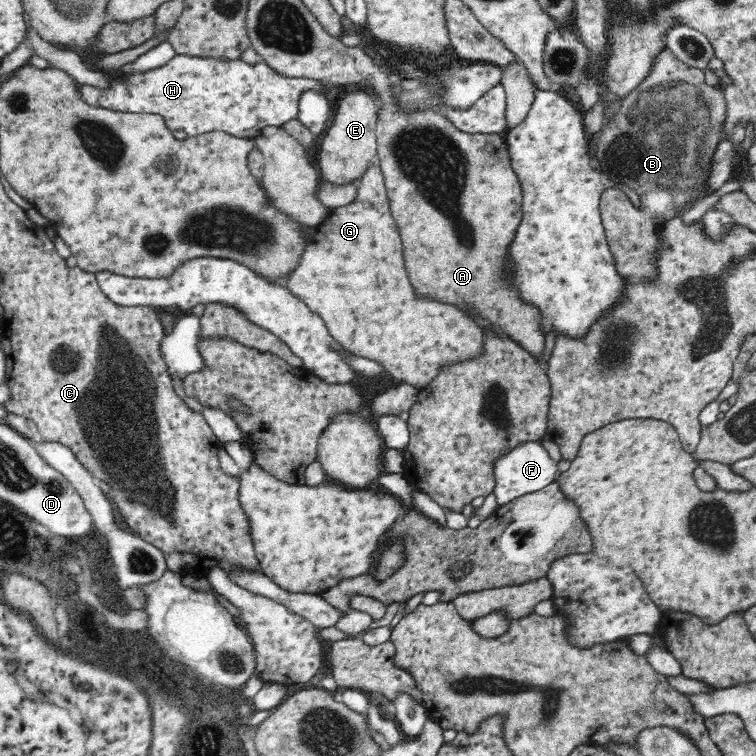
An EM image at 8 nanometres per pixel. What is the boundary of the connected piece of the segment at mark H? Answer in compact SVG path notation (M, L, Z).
M178 54L171 58L168 61L166 66L162 66L162 68L158 68L158 70L152 70L152 72L146 72L146 74L140 74L140 76L134 76L132 80L117 80L117 78L113 78L112 80L112 88L110 90L106 90L106 92L102 92L93 86L81 86L79 89L79 96L82 97L83 102L85 102L88 106L93 106L93 108L104 108L106 110L110 110L114 113L123 113L130 115L159 115L162 116L166 122L167 126L173 133L182 132L188 135L188 137L202 137L203 135L209 133L225 133L230 135L230 137L234 138L244 138L244 139L254 139L258 137L260 134L260 130L265 128L266 126L278 126L283 127L286 125L286 122L293 121L299 118L300 112L300 98L304 96L304 94L310 94L313 92L315 96L321 96L322 98L326 98L330 92L332 92L332 85L329 83L322 82L320 79L290 79L284 78L279 72L276 72L268 63L264 60L260 60L255 62L254 64L248 64L241 59L241 57L226 57L226 55L220 55L216 57L216 55L184 55Z

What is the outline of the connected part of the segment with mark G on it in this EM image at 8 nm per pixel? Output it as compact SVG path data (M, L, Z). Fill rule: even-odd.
M378 161L366 170L357 195L354 204L332 209L316 227L313 240L286 278L288 290L326 321L330 333L346 349L379 362L401 384L426 387L448 368L482 360L488 354L484 336L463 318L456 305L415 300L403 265L401 238L391 213L385 177Z

